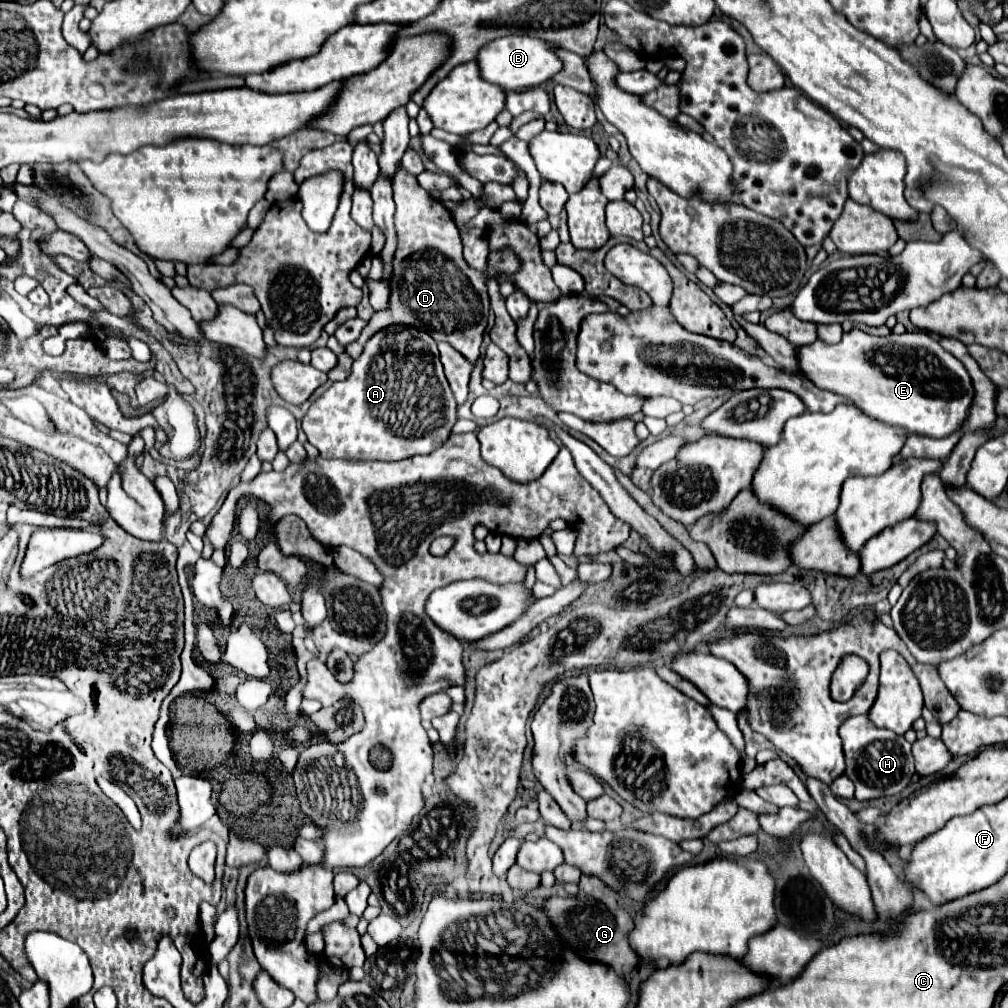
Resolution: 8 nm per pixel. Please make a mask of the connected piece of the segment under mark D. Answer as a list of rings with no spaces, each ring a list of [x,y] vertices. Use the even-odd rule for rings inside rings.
[[[399,169],[397,171],[397,177],[392,180],[392,189],[393,189],[393,199],[396,206],[396,211],[394,215],[394,222],[397,231],[397,257],[395,257],[395,261],[393,261],[393,277],[391,277],[391,299],[389,299],[389,309],[387,311],[377,311],[373,317],[371,317],[371,321],[369,321],[369,325],[365,325],[365,329],[361,331],[361,335],[359,335],[359,339],[357,341],[353,341],[353,343],[349,343],[347,347],[345,347],[345,353],[347,355],[351,355],[353,359],[357,359],[359,355],[361,355],[361,351],[363,351],[363,345],[365,345],[365,341],[373,335],[373,333],[377,333],[379,329],[383,329],[383,327],[387,327],[387,325],[395,325],[395,323],[401,323],[401,325],[413,325],[413,327],[419,327],[419,329],[425,329],[435,341],[447,341],[449,345],[453,345],[461,355],[465,355],[465,359],[467,361],[471,361],[471,363],[475,363],[477,359],[479,359],[479,349],[481,349],[481,343],[483,343],[483,331],[485,331],[485,327],[487,327],[487,317],[489,317],[489,295],[487,292],[487,278],[491,277],[496,279],[499,275],[513,275],[513,273],[517,273],[519,271],[519,267],[521,267],[521,259],[509,249],[509,247],[505,247],[505,249],[499,249],[499,251],[491,251],[491,256],[488,256],[488,267],[487,271],[477,271],[477,269],[471,269],[467,263],[465,263],[465,259],[463,259],[463,253],[461,253],[461,241],[459,241],[459,233],[457,233],[457,227],[455,227],[455,221],[453,221],[453,215],[451,215],[451,211],[449,209],[445,209],[443,205],[441,205],[441,201],[437,203],[437,199],[433,199],[430,197],[428,192],[419,186],[419,181],[417,181],[417,177],[415,175],[411,175],[411,173],[407,173],[405,169]],[[441,227],[447,227],[447,229],[451,229],[451,227],[455,227],[455,237],[439,237],[439,233],[441,233]]]

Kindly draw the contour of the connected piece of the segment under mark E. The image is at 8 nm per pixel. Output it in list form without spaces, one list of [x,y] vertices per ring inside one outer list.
[[[851,329],[843,333],[839,343],[825,343],[815,339],[809,345],[797,347],[797,369],[799,375],[809,379],[819,389],[843,395],[851,399],[865,415],[887,425],[903,427],[909,433],[921,433],[929,437],[945,437],[957,431],[969,413],[973,401],[973,385],[967,369],[951,353],[947,353],[937,339],[923,331],[907,331],[903,335],[869,335],[861,329]]]

